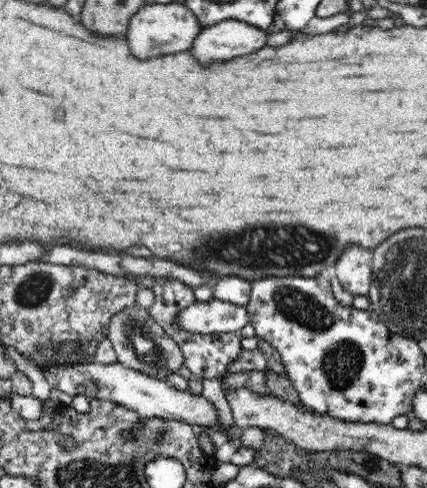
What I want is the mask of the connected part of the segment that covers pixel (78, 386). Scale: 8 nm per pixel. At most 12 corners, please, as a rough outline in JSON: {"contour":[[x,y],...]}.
{"contour":[[123,363],[56,364],[43,373],[72,397],[224,429],[206,398]]}

